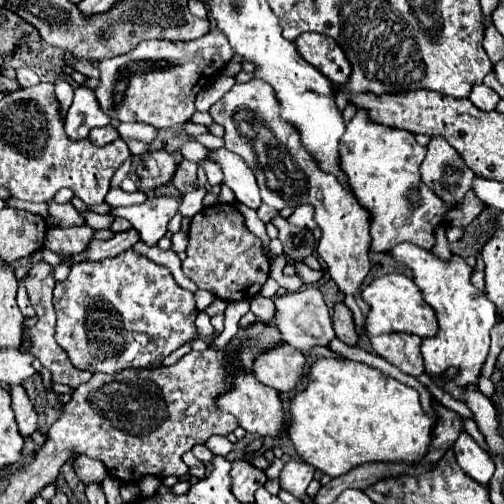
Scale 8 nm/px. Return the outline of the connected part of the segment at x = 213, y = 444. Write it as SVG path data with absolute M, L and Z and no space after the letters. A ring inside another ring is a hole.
M211 436L205 446L213 452L213 454L221 454L221 456L227 456L231 452L231 442L225 438L225 436Z

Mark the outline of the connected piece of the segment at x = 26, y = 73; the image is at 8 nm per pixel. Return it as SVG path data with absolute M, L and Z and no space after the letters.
M21 68L21 70L17 70L17 82L23 88L25 86L35 86L35 84L39 84L39 76L33 70L29 70L29 68Z

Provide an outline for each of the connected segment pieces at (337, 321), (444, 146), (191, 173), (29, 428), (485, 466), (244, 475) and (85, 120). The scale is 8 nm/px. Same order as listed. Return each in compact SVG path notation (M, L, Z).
M337 302L335 308L333 308L333 328L335 328L335 334L341 342L345 342L349 346L355 346L359 334L357 334L355 320L353 320L351 312L347 310L345 302Z
M431 138L427 156L421 164L421 176L423 182L451 208L457 202L463 202L463 196L475 178L471 168L459 158L459 152L449 146L449 142L443 142L443 138Z
M181 160L177 172L173 176L173 184L179 192L191 192L197 188L197 164L189 160Z
M11 386L9 392L11 392L11 398L13 398L13 410L15 410L15 418L17 418L17 424L19 424L19 432L23 436L31 436L37 430L35 408L29 402L23 386Z
M463 430L463 434L459 434L459 442L453 446L453 452L465 474L469 474L479 484L489 484L495 464L491 462L489 454L471 438L471 434Z
M239 458L233 460L231 468L231 480L233 480L233 494L239 502L255 502L255 490L265 484L267 476L263 470L255 468L249 460Z
M77 86L73 104L67 110L65 118L67 118L65 132L73 140L85 138L91 132L91 128L111 124L111 118L107 118L107 114L99 110L99 102L95 102L93 88L87 88L87 86Z

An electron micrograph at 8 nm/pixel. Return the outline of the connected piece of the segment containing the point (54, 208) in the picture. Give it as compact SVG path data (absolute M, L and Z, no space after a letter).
M49 200L49 202L47 202L47 208L49 208L49 216L55 218L55 224L57 224L57 226L69 228L69 226L83 226L83 224L87 224L85 218L73 208L71 202L67 202L67 204L57 204L57 202Z

